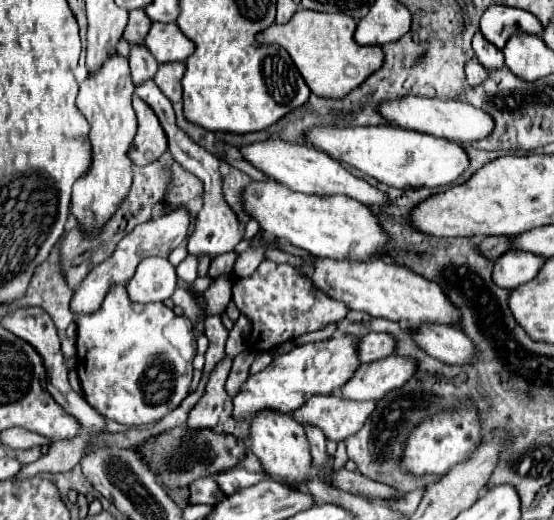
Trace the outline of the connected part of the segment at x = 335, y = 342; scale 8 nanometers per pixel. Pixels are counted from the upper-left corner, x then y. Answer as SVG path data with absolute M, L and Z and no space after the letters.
M368 333L360 339L354 335L340 335L330 337L326 341L316 341L308 345L298 345L292 351L276 357L264 371L250 375L248 381L242 385L240 393L232 399L234 417L242 419L254 415L260 409L276 409L282 413L292 413L298 405L304 405L312 395L322 393L328 395L338 391L350 377L354 369L358 369L358 355L362 363L370 363L376 359L384 359L394 353L394 337L390 333Z

